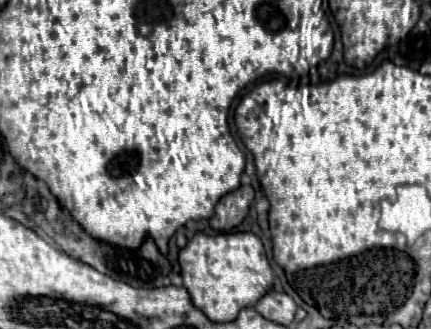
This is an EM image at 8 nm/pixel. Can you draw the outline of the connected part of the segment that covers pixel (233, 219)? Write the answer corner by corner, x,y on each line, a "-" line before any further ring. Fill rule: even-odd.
241,185
239,189
227,193
215,205
215,215
209,221
211,227
215,231
231,231
247,215
247,209
249,209
251,201
253,201
253,189
251,187

